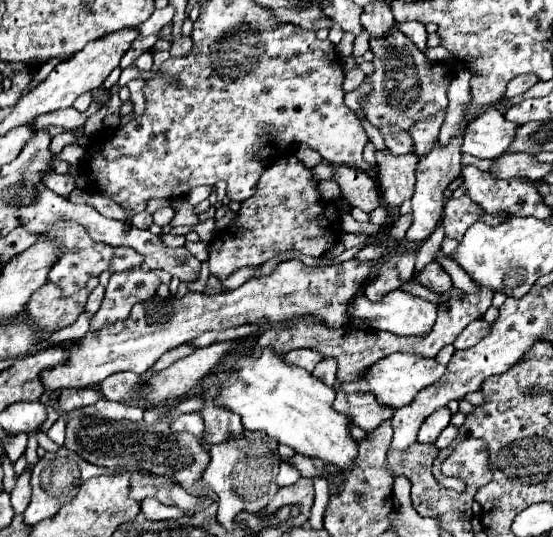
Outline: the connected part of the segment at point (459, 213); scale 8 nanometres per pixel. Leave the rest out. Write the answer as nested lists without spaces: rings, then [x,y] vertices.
[[[461,196],[461,198],[451,198],[445,204],[445,214],[443,214],[443,228],[445,228],[445,236],[461,242],[461,236],[467,232],[467,228],[477,222],[477,220],[485,220],[485,222],[501,222],[499,216],[491,216],[487,214],[479,204],[473,204],[473,200],[469,200],[469,196]]]

